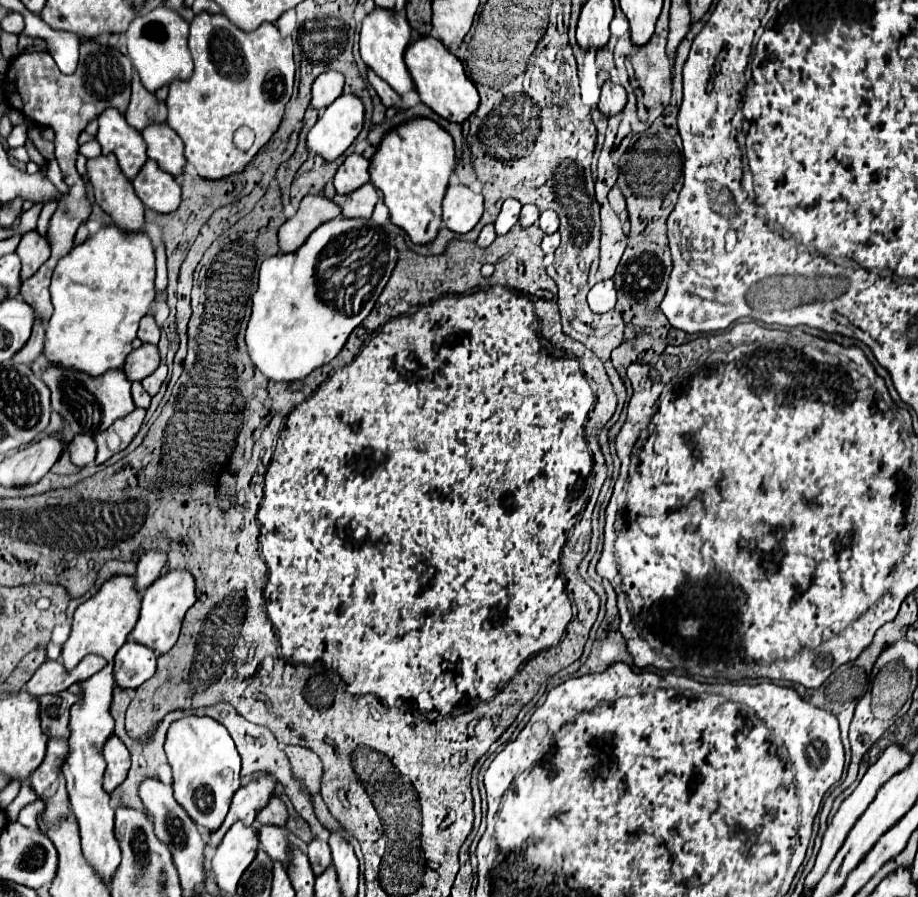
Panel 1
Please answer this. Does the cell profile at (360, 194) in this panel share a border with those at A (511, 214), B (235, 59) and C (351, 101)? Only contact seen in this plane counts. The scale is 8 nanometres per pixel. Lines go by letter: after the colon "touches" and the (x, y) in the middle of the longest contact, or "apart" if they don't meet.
A: apart
B: apart
C: apart

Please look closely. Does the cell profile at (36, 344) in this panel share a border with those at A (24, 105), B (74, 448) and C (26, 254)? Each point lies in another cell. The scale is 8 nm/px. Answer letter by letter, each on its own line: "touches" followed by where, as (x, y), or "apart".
A: touches (42, 320)
B: apart
C: apart

